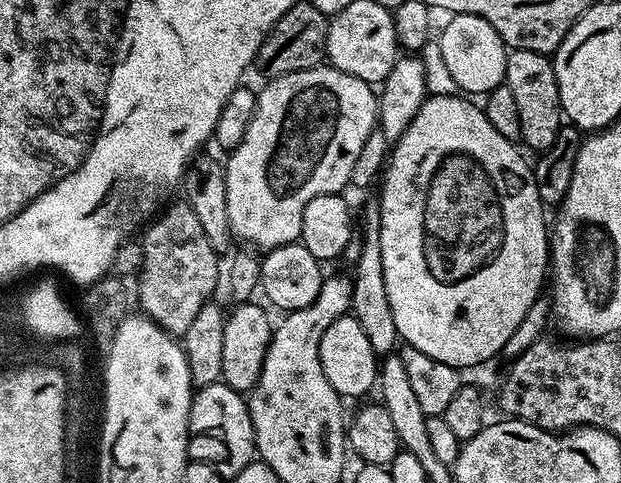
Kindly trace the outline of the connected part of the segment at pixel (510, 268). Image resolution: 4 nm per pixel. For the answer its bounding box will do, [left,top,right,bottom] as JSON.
[379,95,551,366]

